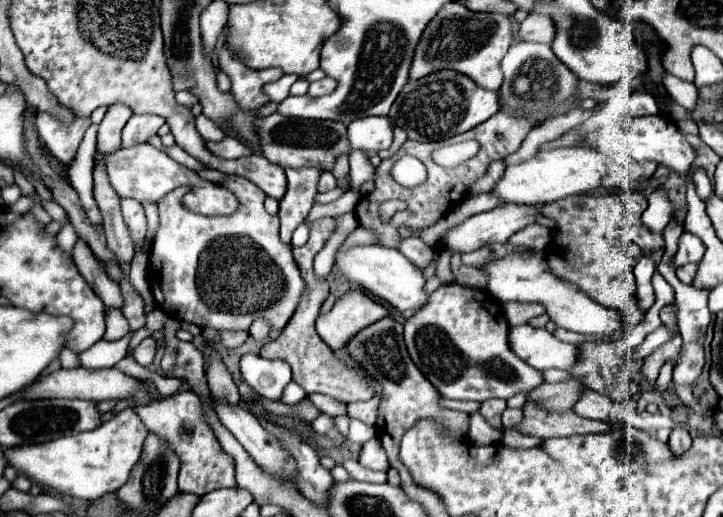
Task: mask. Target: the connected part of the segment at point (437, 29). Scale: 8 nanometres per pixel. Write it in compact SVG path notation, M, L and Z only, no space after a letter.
M448 2L424 28L414 50L408 80L424 78L440 70L454 70L486 90L498 90L502 84L500 60L512 44L512 24L504 14L474 14L458 2Z

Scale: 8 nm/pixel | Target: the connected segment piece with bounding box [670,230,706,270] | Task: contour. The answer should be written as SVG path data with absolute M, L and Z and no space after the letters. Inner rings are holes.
M684 230L682 236L680 236L680 240L678 240L678 250L676 250L676 254L672 256L670 264L672 264L674 270L678 270L678 268L682 268L684 264L700 262L702 256L704 256L704 252L706 252L704 242L702 242L696 234Z

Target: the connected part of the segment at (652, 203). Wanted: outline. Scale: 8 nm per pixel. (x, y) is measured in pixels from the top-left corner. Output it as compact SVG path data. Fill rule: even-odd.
M658 188L648 198L648 208L642 214L642 222L652 230L664 230L672 220L672 202L664 188Z

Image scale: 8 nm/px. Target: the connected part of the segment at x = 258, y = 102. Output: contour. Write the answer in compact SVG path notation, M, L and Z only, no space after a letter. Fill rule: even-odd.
M226 46L218 52L218 64L224 74L228 74L232 82L232 94L240 108L252 110L268 102L268 96L262 92L262 86L268 82L274 82L282 76L282 70L278 68L264 68L264 70L250 70L244 66Z

